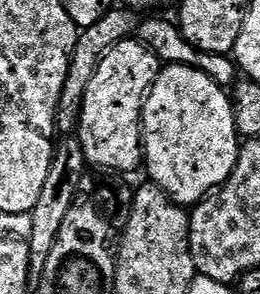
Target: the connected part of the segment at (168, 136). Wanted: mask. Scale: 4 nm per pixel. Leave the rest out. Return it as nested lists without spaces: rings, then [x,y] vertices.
[[[164,65],[156,76],[155,81],[151,83],[151,89],[147,91],[147,96],[143,104],[143,156],[145,159],[145,170],[151,173],[150,181],[156,186],[160,186],[166,194],[178,202],[184,208],[193,208],[198,202],[203,201],[208,194],[219,189],[223,182],[233,172],[233,168],[237,164],[237,156],[239,155],[239,147],[241,139],[239,129],[235,126],[235,117],[233,116],[233,108],[228,91],[224,87],[218,86],[209,76],[205,76],[205,72],[194,70],[191,66],[169,66]]]

